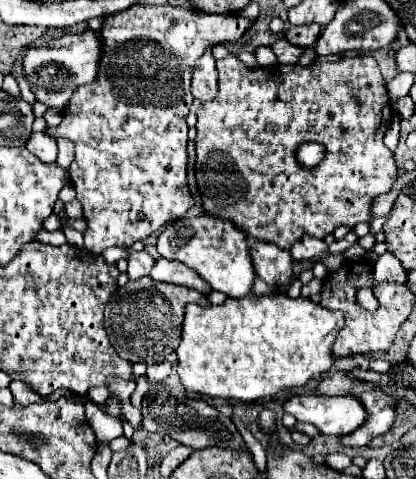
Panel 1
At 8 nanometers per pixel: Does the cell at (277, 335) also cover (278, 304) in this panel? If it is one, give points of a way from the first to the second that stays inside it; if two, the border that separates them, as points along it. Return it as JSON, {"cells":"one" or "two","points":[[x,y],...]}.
{"cells":"one","points":[[271,334]]}

